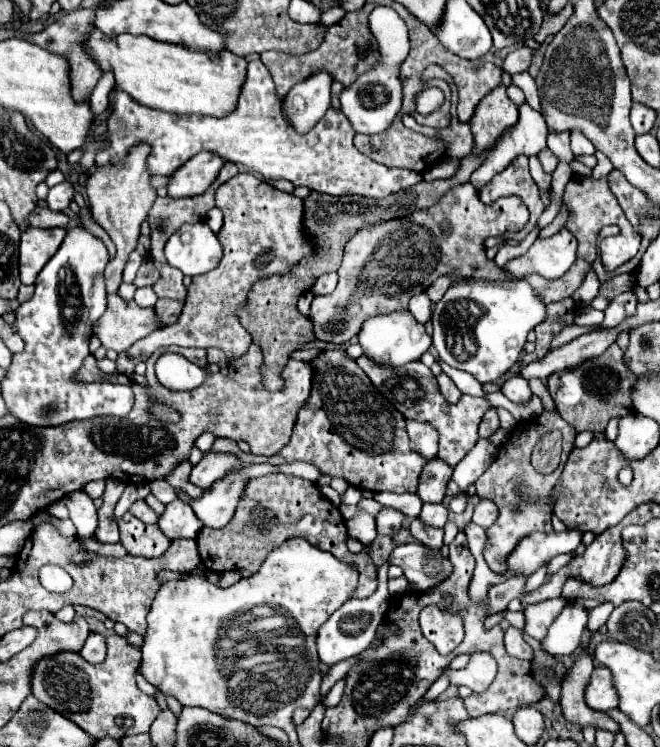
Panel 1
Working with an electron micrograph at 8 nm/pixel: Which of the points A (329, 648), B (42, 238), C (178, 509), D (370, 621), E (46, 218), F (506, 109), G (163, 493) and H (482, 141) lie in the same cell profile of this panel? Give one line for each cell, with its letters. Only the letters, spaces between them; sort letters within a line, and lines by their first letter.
A D
B
C
E
F H
G

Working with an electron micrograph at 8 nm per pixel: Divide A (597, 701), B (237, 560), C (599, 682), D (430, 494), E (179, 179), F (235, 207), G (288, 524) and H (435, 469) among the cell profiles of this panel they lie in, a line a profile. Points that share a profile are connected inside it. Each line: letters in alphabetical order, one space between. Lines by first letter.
A C
B G
D H
E
F

